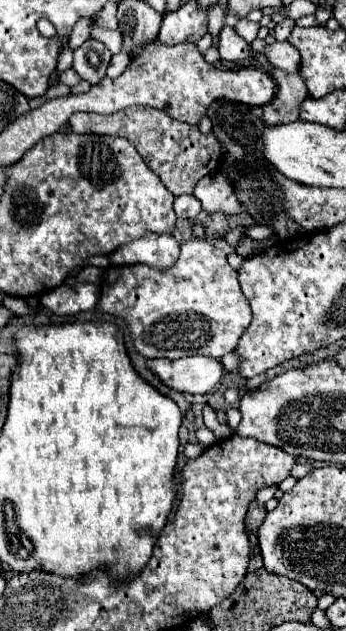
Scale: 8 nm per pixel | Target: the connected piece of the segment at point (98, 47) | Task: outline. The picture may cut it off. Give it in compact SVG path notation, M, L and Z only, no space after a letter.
M89 39L79 49L75 49L73 69L79 73L81 79L89 81L91 85L97 85L105 77L109 59L111 59L111 51L103 43Z

